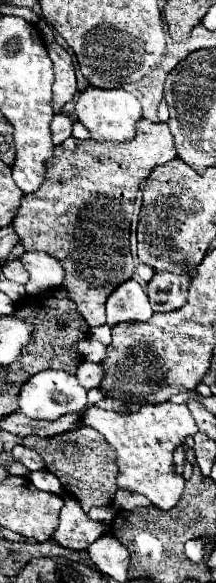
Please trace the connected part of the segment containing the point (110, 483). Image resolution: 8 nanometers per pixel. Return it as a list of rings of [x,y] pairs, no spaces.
[[[80,427],[76,431],[68,431],[48,439],[30,435],[30,437],[24,437],[20,445],[34,449],[36,453],[42,455],[42,459],[46,461],[46,469],[54,473],[60,479],[62,487],[80,501],[82,509],[88,511],[90,507],[104,507],[114,501],[114,493],[118,491],[116,449],[96,429]]]

